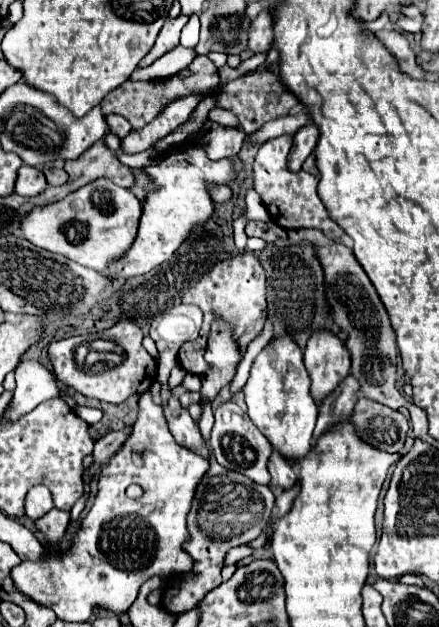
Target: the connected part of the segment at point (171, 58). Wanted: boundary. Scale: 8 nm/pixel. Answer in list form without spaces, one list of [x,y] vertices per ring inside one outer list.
[[[178,45],[178,47],[154,61],[150,66],[134,70],[130,80],[148,81],[176,74],[185,69],[196,55],[195,50]]]

